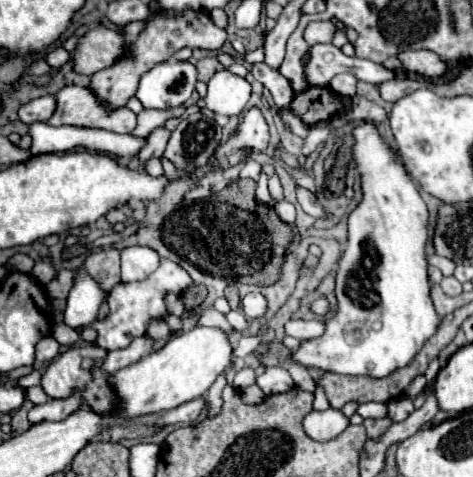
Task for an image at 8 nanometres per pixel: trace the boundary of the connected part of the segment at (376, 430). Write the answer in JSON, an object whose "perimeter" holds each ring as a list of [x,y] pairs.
{"perimeter":[[[386,416],[386,418],[376,418],[376,420],[372,420],[372,418],[368,418],[368,420],[364,420],[364,428],[366,428],[366,432],[368,432],[368,438],[378,438],[378,436],[382,436],[386,430],[388,430],[388,426],[392,424],[392,420]]]}

